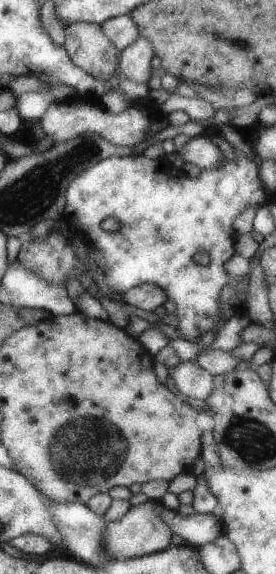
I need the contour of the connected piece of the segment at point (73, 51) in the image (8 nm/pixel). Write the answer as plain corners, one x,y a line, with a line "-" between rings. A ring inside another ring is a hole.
69,23
64,25
63,33
62,46
73,65
104,82
117,72
120,52
107,39
100,24

